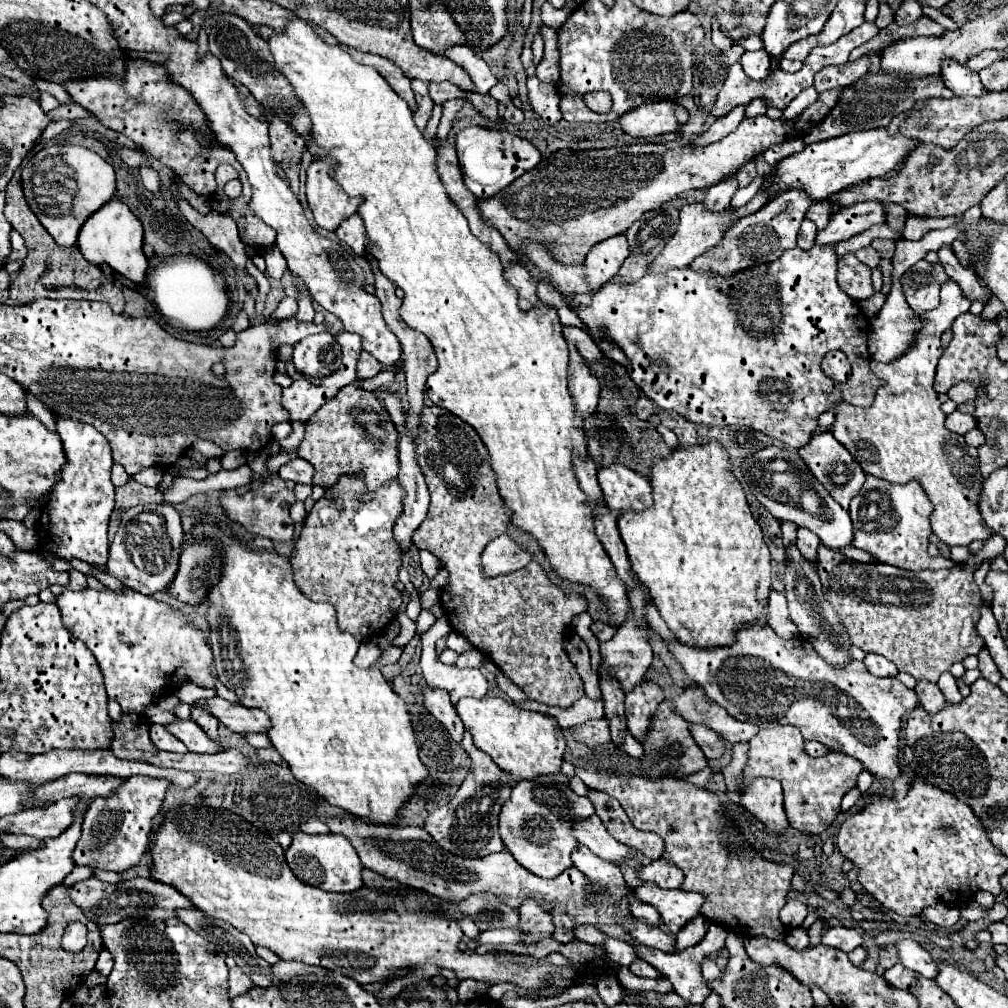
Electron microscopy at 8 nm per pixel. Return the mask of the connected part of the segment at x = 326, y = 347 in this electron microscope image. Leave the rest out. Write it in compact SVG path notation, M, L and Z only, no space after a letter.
M331 333L309 335L293 345L293 365L311 377L327 377L341 365L341 345Z

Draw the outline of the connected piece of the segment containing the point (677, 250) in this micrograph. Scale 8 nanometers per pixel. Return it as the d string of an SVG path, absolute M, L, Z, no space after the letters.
M695 201L695 203L685 203L681 207L681 215L679 215L679 227L675 231L675 235L671 237L671 241L667 243L667 247L661 251L661 255L653 261L651 271L667 271L673 267L687 267L695 257L707 253L711 247L717 247L721 243L721 239L725 237L725 233L739 221L737 213L733 207L727 207L723 211L711 211L709 207L705 207L703 203Z

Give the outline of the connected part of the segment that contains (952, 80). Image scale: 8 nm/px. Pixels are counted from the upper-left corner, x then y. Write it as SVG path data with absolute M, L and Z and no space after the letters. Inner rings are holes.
M943 61L941 79L943 79L945 87L953 91L955 97L983 97L987 93L985 85L981 85L977 73L973 73L965 65L959 65L953 61Z

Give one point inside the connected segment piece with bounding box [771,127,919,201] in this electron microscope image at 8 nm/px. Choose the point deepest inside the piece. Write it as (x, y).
(822, 169)

